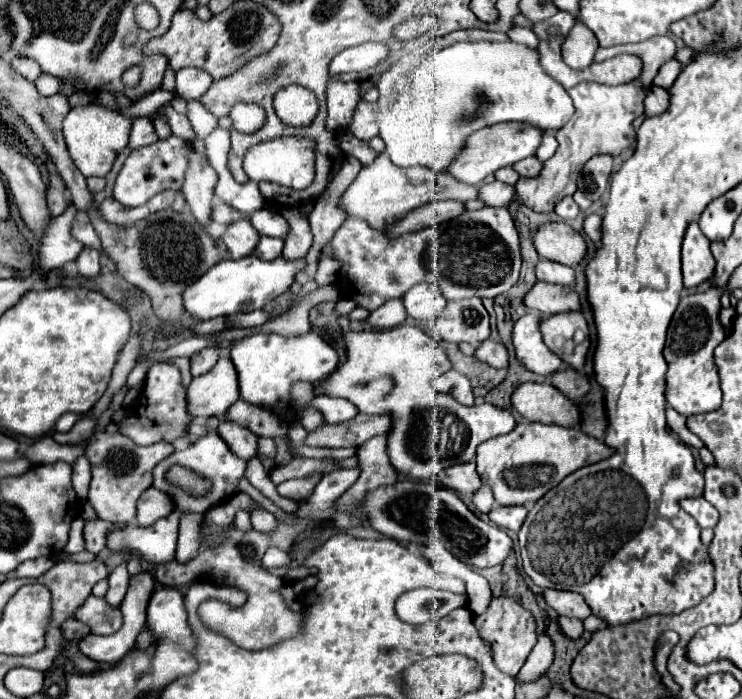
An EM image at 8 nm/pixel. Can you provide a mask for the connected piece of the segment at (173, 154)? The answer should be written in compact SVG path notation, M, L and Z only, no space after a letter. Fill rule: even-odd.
M174 134L164 140L158 140L154 144L148 144L144 148L132 150L130 156L126 158L118 178L116 178L114 198L128 208L136 208L140 204L146 204L146 200L150 200L158 192L180 190L184 184L184 172L188 168L188 154L190 152L192 152L190 142L180 140Z

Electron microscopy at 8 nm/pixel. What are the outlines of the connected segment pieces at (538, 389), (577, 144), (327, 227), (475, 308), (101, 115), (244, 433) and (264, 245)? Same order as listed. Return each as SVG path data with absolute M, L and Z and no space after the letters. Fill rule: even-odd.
M538 382L522 384L512 394L512 410L520 412L532 422L580 426L578 402L568 400L552 384L538 384Z
M654 36L652 40L644 40L638 44L638 54L644 62L644 72L640 74L638 82L626 84L626 88L608 88L604 84L584 82L568 90L568 94L574 100L576 112L570 118L570 122L556 132L558 150L556 154L544 162L544 168L540 176L536 178L520 178L516 182L518 200L532 208L534 212L554 212L556 202L560 202L564 196L576 192L576 178L580 168L596 154L610 154L620 156L620 152L634 144L634 118L644 114L644 98L652 86L654 76L658 74L658 68L672 60L676 52L676 44L670 36Z
M346 156L340 172L334 176L334 180L324 190L324 194L316 200L314 210L308 214L314 242L304 260L306 260L306 274L310 278L314 276L316 268L318 268L318 260L320 260L324 248L330 244L334 232L346 220L346 214L338 208L338 200L344 194L344 190L352 184L352 180L358 176L360 168L362 168L362 164L354 156Z
M480 298L448 302L446 310L436 316L434 330L452 344L480 344L490 336L488 312Z
M88 104L88 106L76 106L68 112L64 118L64 140L70 152L72 162L76 168L88 178L88 176L106 176L112 170L112 164L118 156L128 146L128 136L130 136L130 126L132 120L122 116L120 112L108 110L100 104Z
M220 422L216 432L228 444L228 448L242 460L250 460L256 456L256 434L252 434L250 430L244 430L234 422Z
M260 238L260 244L256 246L256 256L260 256L260 260L276 260L276 256L282 254L284 248L284 240L282 238Z

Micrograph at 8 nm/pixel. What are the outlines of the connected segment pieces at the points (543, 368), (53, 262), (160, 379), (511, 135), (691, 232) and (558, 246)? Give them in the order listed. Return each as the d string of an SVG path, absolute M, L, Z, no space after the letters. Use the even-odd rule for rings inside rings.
M526 314L514 324L514 348L518 360L532 372L542 374L542 376L552 376L558 372L564 362L560 356L556 356L542 340L540 336L540 320L542 314Z
M70 204L64 214L56 216L44 236L40 246L40 270L48 272L52 268L62 268L64 264L76 260L76 256L82 252L82 244L72 238L70 224L76 216L76 208Z
M154 364L146 374L144 388L138 400L128 406L128 420L120 420L120 424L116 426L124 436L132 438L140 446L146 446L160 440L174 442L182 438L190 422L192 416L186 408L186 388L182 386L180 370L174 364Z
M498 122L498 124L486 126L466 140L464 150L458 154L456 162L448 168L448 174L452 174L454 178L458 178L460 182L466 182L466 184L482 184L482 180L486 176L494 174L498 168L514 166L516 162L520 162L528 156L534 156L538 146L542 144L542 138L544 138L544 130L530 126L530 124Z
M696 222L688 224L682 242L682 274L684 286L692 288L702 284L714 274L714 256L710 252L710 240L702 236Z
M564 222L544 224L534 234L534 246L542 258L566 266L578 266L578 262L586 256L584 236Z

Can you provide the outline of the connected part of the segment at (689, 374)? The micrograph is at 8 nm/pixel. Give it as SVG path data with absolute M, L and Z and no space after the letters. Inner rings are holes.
M710 288L702 294L684 294L668 328L664 358L668 362L666 374L666 402L684 416L712 412L722 404L720 376L714 364L714 348L726 338L718 322L720 296L724 288Z

